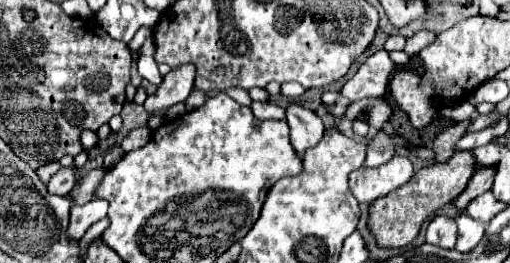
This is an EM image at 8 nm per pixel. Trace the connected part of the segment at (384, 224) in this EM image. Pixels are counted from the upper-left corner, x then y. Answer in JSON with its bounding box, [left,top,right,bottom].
[369,151,477,247]

